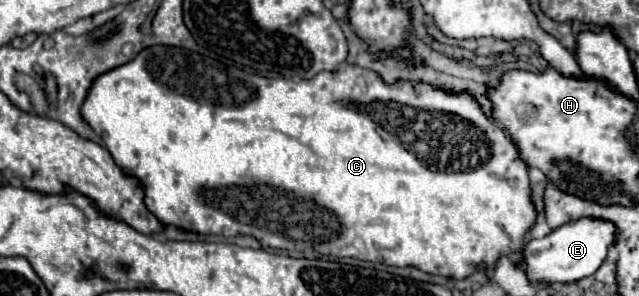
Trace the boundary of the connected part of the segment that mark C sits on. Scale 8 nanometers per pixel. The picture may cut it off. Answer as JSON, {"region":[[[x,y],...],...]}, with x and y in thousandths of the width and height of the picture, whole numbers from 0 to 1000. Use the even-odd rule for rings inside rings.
{"region":[[[238,155],[238,162],[228,162],[222,169],[207,209],[188,223],[188,230],[178,230],[160,257],[153,257],[138,311],[138,331],[128,358],[128,399],[147,432],[147,446],[163,473],[169,514],[175,520],[178,547],[191,568],[194,588],[213,601],[222,635],[225,635],[225,682],[228,682],[228,703],[254,750],[254,757],[269,757],[269,764],[279,764],[279,770],[291,770],[291,777],[300,777],[300,784],[310,784],[310,791],[341,791],[341,797],[372,797],[372,791],[391,791],[397,797],[410,831],[416,838],[432,838],[432,845],[479,845],[479,831],[491,838],[491,851],[498,858],[510,858],[510,865],[551,865],[551,872],[563,872],[563,878],[579,878],[579,885],[595,885],[595,892],[607,892],[607,899],[645,899],[645,905],[654,905],[660,919],[670,919],[670,926],[689,926],[689,932],[698,932],[698,939],[714,939],[714,946],[726,946],[732,932],[739,932],[748,899],[761,899],[761,905],[773,905],[776,885],[786,872],[786,865],[795,865],[801,878],[801,892],[808,905],[817,905],[817,885],[820,885],[820,831],[823,831],[823,804],[833,777],[833,764],[839,757],[839,689],[833,676],[833,642],[829,642],[829,588],[826,588],[826,561],[823,547],[817,547],[817,527],[811,520],[811,493],[804,493],[804,480],[798,480],[798,459],[792,453],[792,439],[786,439],[782,426],[776,426],[761,385],[757,372],[748,358],[745,331],[729,311],[729,304],[695,304],[689,291],[673,291],[667,277],[651,277],[651,270],[623,270],[617,284],[604,284],[595,250],[582,243],[582,236],[573,236],[573,230],[563,230],[563,223],[554,223],[554,216],[535,216],[529,223],[526,243],[498,243],[491,264],[485,270],[469,270],[469,277],[460,277],[460,270],[451,270],[451,264],[413,264],[413,257],[401,257],[401,250],[385,250],[372,230],[363,230],[363,223],[354,223],[341,203],[332,203],[326,189],[313,189],[310,176],[300,176],[300,169],[291,169],[291,162],[272,162],[272,155]]]}

